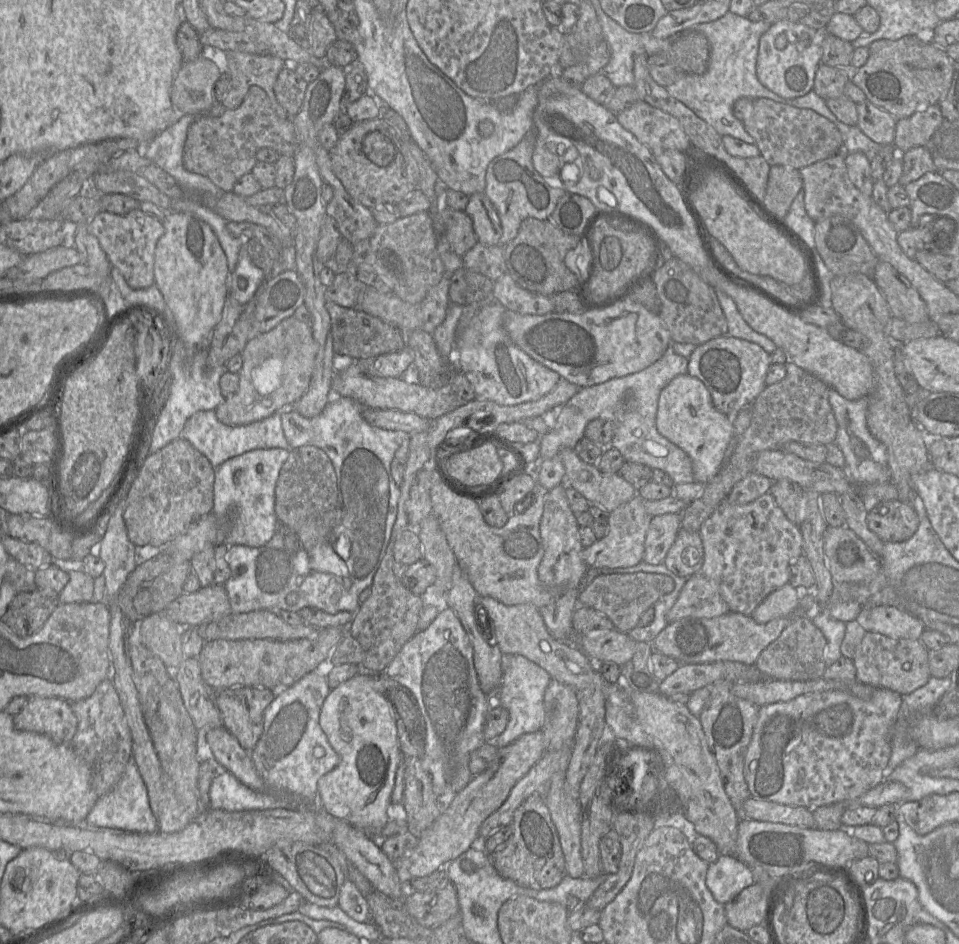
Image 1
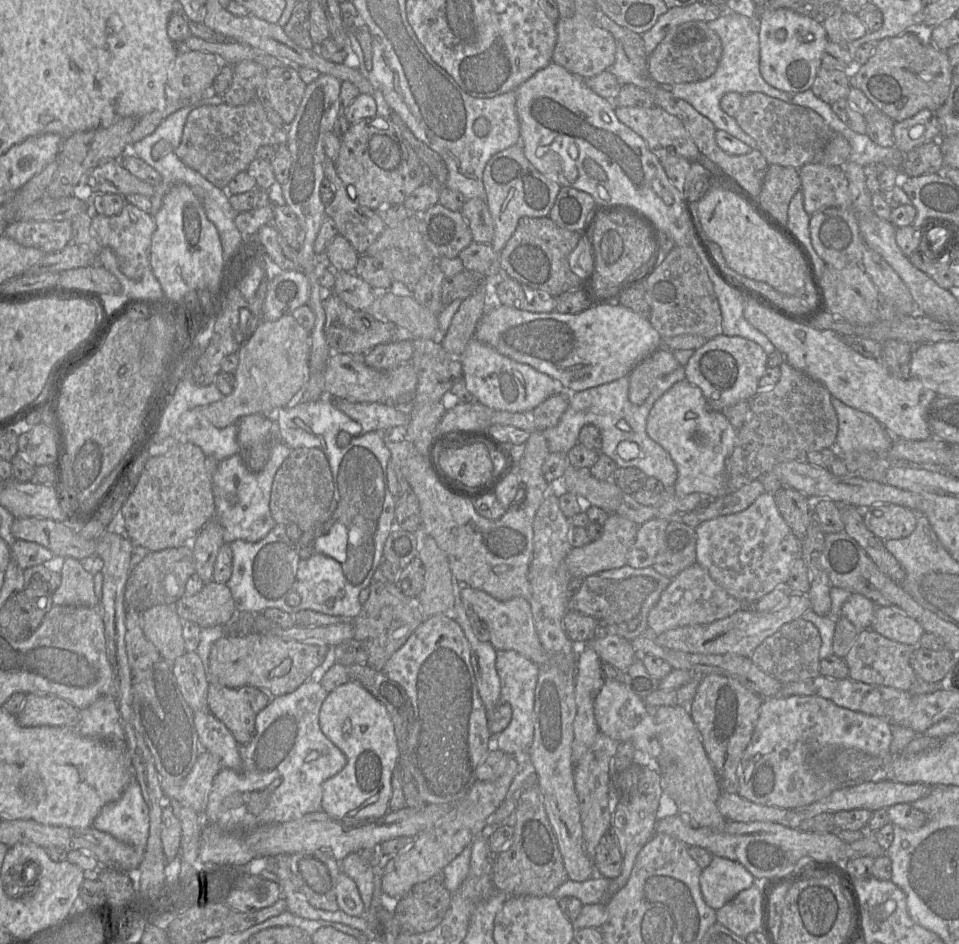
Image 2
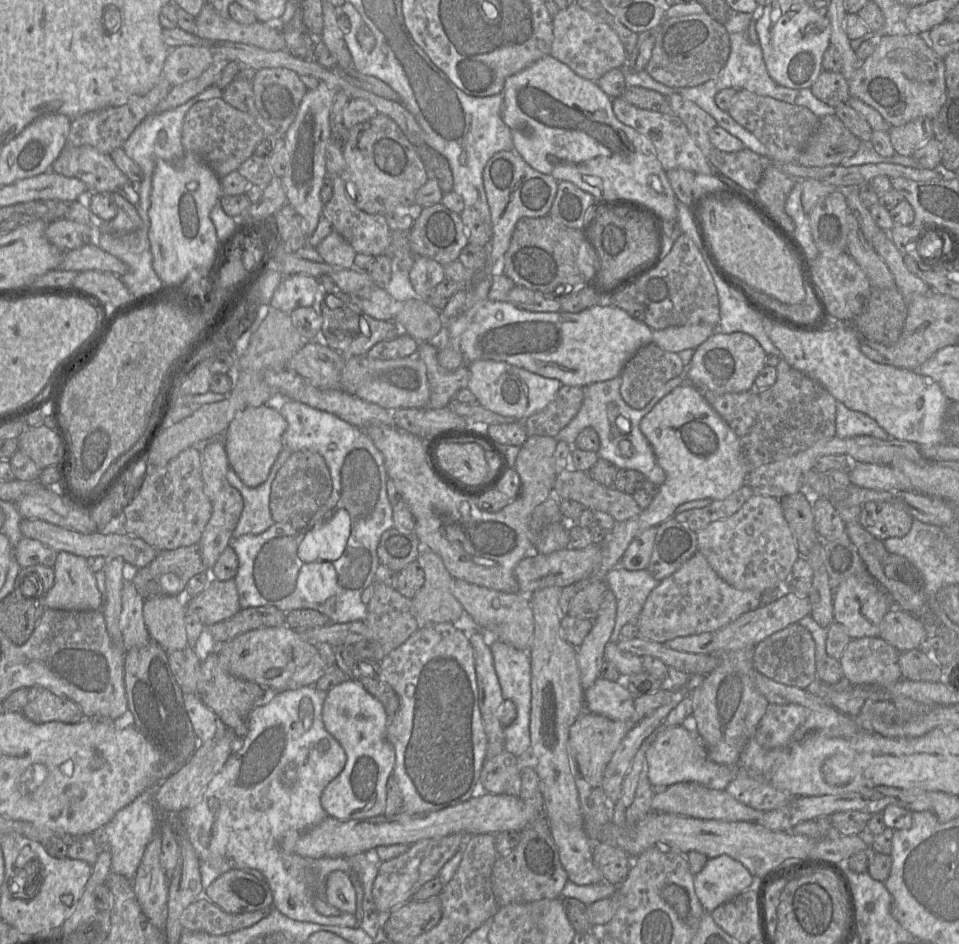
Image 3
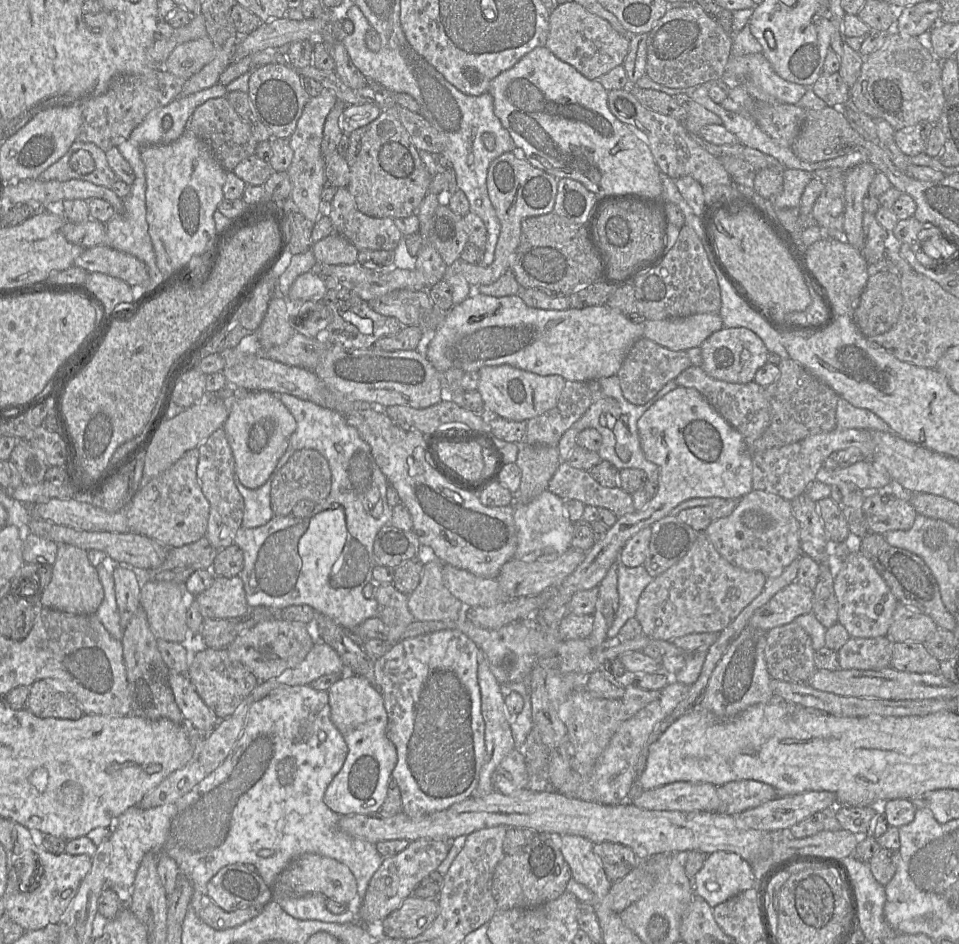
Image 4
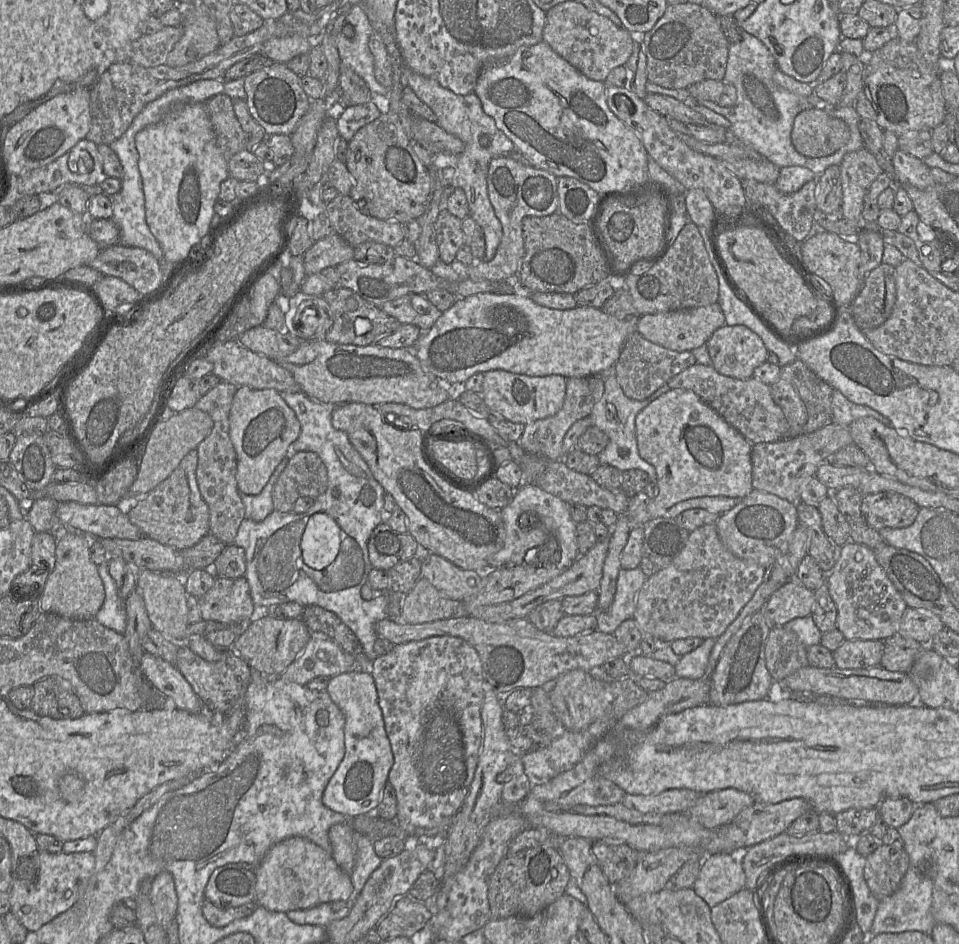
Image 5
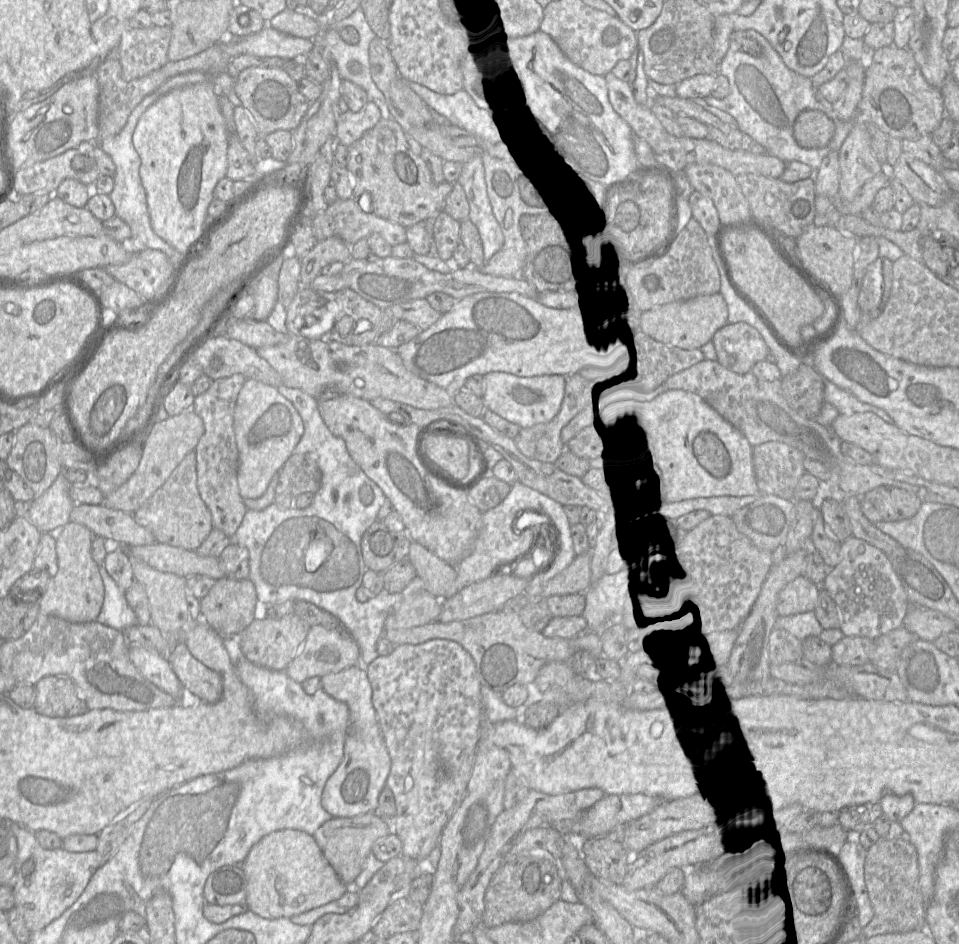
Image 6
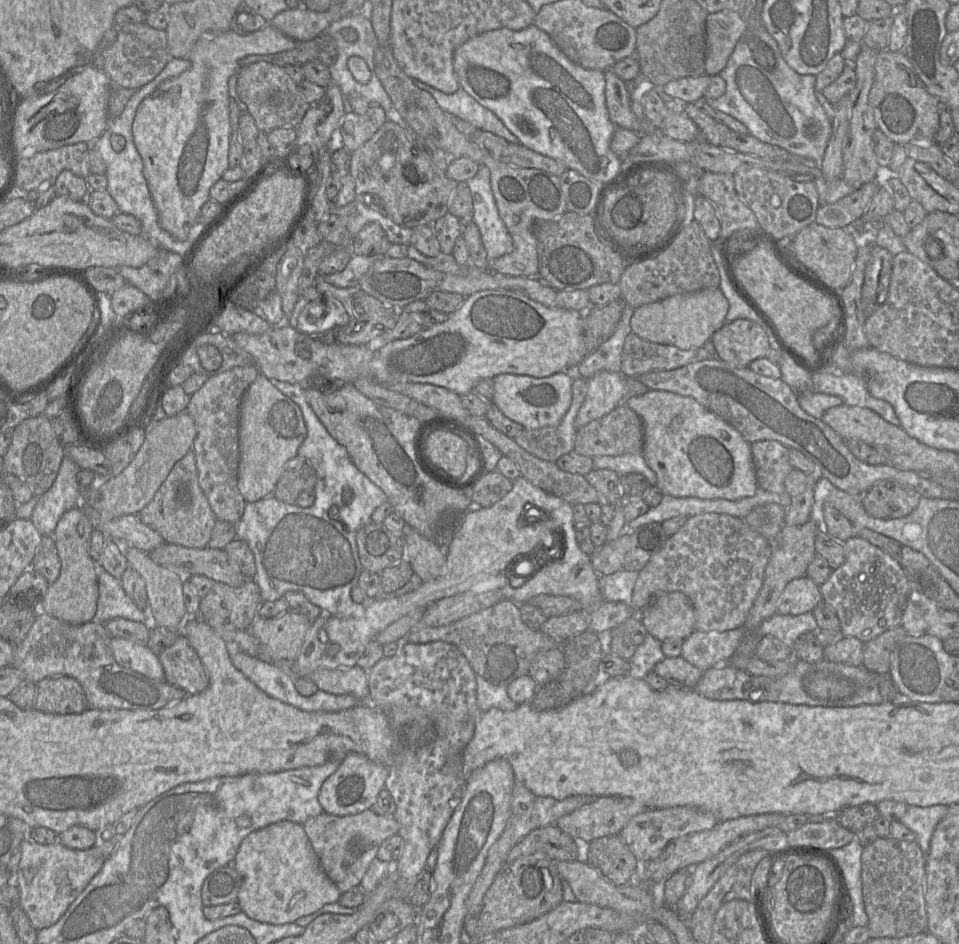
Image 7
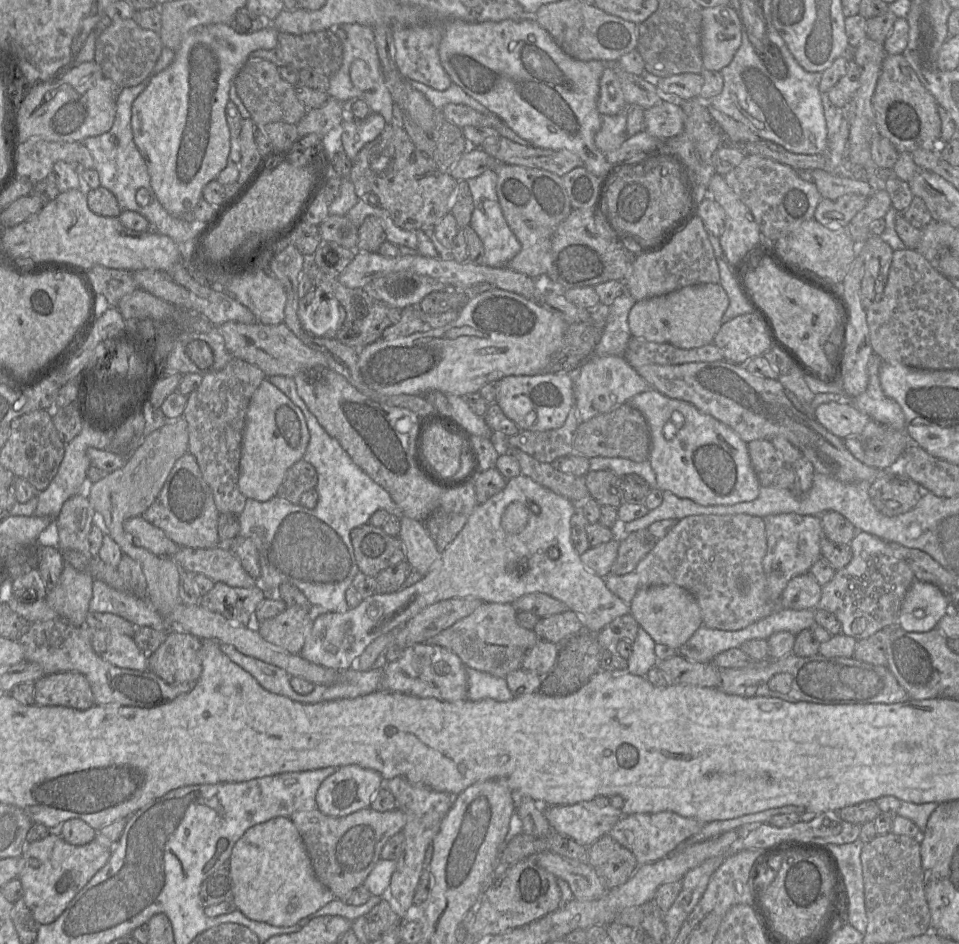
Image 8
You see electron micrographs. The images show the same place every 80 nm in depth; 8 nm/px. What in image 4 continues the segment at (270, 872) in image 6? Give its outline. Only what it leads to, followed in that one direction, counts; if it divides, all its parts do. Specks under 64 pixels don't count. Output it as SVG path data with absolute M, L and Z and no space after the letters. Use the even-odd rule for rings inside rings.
M305 854L294 859L272 886L272 898L300 897L321 893L328 900L348 904L357 895L357 883L350 869L339 861L318 854Z

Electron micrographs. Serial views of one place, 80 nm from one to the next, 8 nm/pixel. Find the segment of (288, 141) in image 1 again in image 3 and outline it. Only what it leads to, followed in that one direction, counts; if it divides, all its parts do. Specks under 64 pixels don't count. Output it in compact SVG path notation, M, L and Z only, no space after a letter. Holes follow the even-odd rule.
M222 98L199 101L193 105L185 116L182 130L184 152L200 157L220 179L237 170L265 138L253 116L232 107Z

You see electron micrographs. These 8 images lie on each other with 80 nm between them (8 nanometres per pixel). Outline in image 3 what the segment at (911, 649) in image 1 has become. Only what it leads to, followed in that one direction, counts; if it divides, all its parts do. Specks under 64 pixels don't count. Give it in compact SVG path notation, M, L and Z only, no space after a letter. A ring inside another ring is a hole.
M881 636L851 639L845 647L839 662L843 678L852 685L876 686L887 689L901 679L898 664L900 651Z

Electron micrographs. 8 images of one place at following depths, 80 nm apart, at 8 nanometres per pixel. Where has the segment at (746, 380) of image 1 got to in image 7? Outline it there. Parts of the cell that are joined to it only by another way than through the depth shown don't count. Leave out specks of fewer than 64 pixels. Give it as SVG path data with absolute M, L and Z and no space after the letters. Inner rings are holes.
M737 319L724 324L712 335L715 355L718 359L737 368L747 368L758 358L763 358L771 349L767 331L760 324L749 319Z

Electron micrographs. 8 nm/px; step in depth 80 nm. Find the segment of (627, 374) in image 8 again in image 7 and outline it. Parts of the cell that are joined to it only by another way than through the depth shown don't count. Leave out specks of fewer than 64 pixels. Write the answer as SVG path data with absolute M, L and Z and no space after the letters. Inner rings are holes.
M600 371L588 379L586 397L575 419L575 427L605 416L626 397L626 377L621 372Z

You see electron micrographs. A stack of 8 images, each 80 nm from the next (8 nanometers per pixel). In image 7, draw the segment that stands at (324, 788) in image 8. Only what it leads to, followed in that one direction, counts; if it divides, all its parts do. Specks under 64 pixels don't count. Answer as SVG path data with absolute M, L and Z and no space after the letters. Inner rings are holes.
M359 753L348 754L338 769L322 784L318 801L325 813L335 816L347 816L371 809L389 774L389 767L370 760Z

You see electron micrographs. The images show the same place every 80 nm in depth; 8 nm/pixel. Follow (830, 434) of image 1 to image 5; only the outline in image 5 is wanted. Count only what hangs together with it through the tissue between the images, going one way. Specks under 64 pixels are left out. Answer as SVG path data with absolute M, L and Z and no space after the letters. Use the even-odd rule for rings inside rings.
M799 359L781 368L780 377L770 385L770 391L773 401L781 408L787 420L787 438L809 434L833 423L833 390Z

